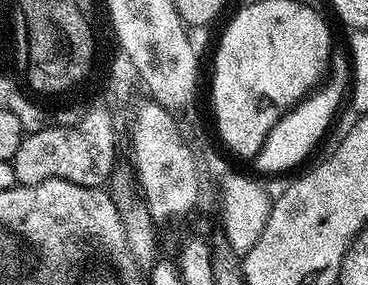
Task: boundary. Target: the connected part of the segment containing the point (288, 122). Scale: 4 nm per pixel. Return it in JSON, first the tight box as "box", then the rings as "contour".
{"box":[254,48,351,173],"contour":[[[333,48],[326,80],[282,117],[267,133],[254,164],[262,173],[282,173],[298,166],[316,147],[329,129],[351,84],[351,60],[347,50]]]}

